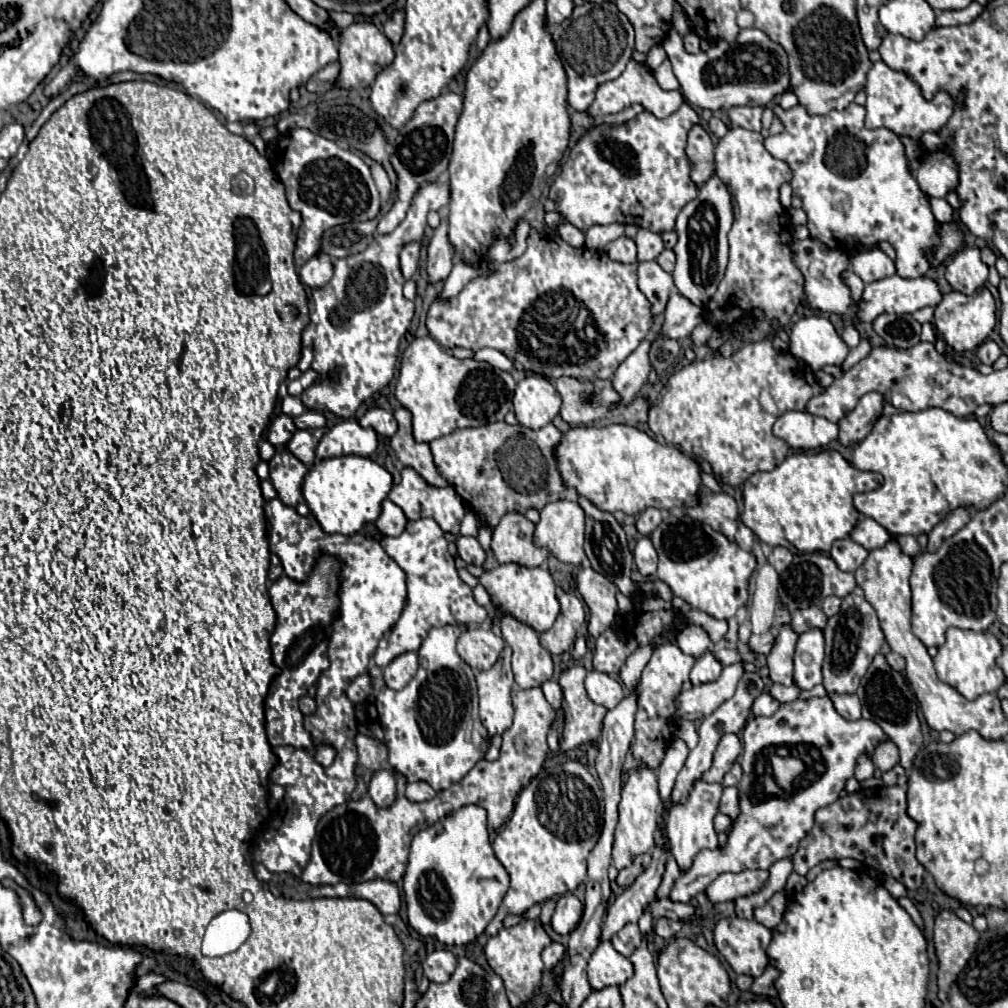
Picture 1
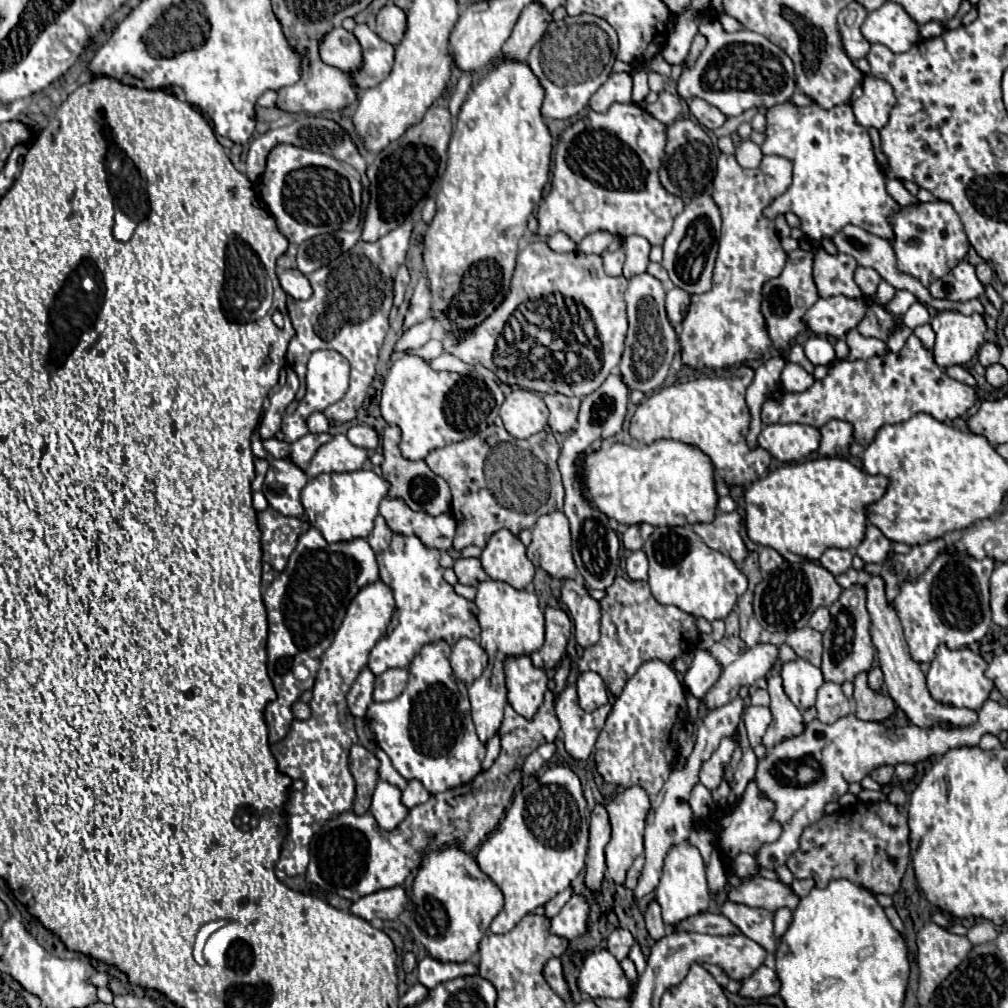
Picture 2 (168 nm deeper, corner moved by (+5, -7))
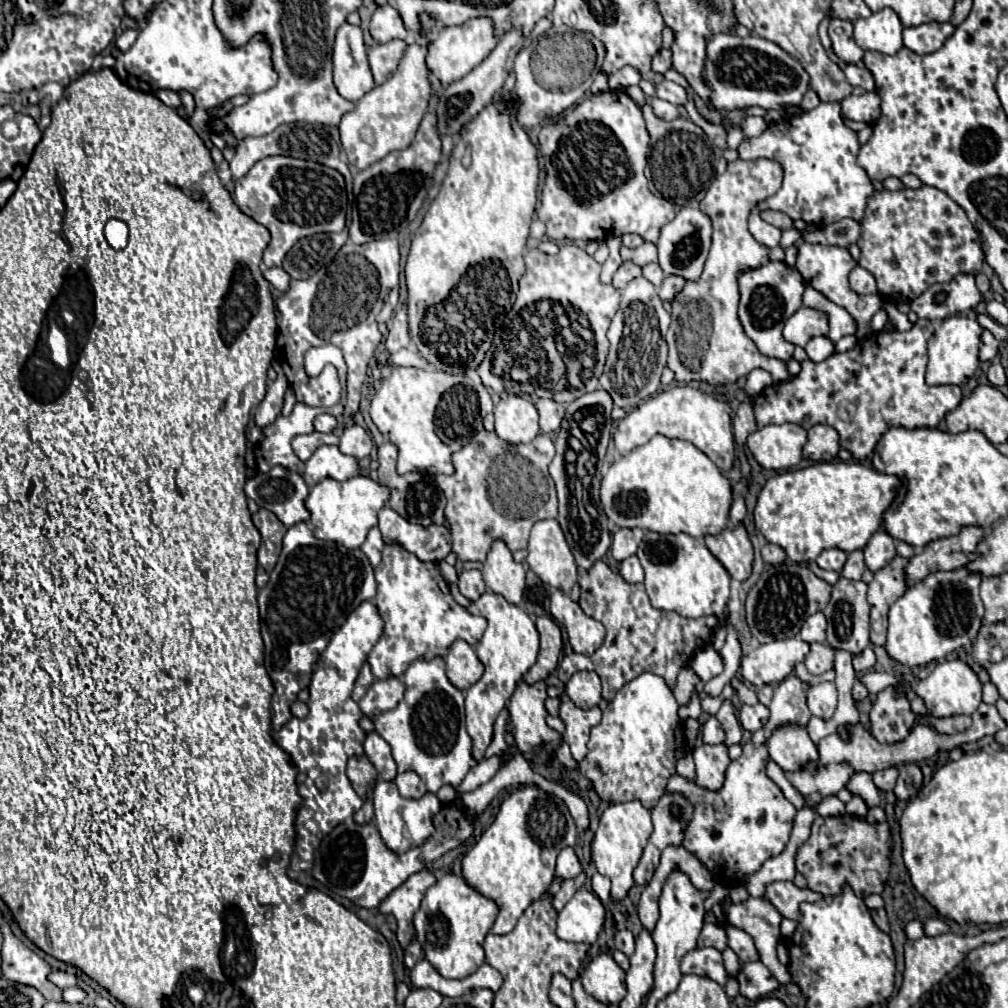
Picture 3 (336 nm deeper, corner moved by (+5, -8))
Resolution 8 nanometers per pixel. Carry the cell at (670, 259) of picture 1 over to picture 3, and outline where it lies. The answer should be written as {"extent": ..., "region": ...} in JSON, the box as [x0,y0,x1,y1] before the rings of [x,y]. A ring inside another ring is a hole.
{"extent":[642,263,664,287],"region":[[[648,263],[648,265],[644,265],[644,267],[642,267],[642,275],[644,275],[648,281],[652,281],[656,287],[660,287],[660,283],[664,281],[664,273],[662,273],[662,269],[660,269],[658,263]]]}

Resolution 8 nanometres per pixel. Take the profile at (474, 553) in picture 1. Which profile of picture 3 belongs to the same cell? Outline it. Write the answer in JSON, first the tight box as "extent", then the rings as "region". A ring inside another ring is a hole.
{"extent":[458,569,486,601],"region":[[[476,569],[464,571],[458,579],[458,587],[460,587],[460,593],[470,601],[476,601],[486,591],[486,585],[482,581],[482,573]]]}

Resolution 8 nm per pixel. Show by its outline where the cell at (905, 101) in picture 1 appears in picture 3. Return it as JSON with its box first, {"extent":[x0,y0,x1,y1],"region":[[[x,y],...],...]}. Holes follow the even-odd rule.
{"extent":[840,93,880,123],"region":[[[864,93],[864,95],[850,95],[840,101],[842,117],[850,121],[864,121],[874,123],[880,117],[880,97],[876,93]]]}

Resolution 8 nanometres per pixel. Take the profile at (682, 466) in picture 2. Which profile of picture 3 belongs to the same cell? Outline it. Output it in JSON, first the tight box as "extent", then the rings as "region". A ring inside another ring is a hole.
{"extent":[600,435,732,535],"region":[[[654,435],[646,445],[610,465],[600,489],[602,507],[618,527],[638,527],[656,533],[718,535],[728,527],[732,485],[720,469],[692,443]]]}

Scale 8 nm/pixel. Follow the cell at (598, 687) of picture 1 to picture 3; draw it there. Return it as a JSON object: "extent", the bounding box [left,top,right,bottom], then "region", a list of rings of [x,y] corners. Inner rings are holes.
{"extent":[564,671,600,709],"region":[[[578,671],[570,677],[564,691],[580,709],[590,709],[600,703],[600,677],[594,671]]]}

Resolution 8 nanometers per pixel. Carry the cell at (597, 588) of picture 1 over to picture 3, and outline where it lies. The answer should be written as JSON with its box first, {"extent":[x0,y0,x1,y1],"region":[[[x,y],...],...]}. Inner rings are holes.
{"extent":[550,589,606,655],"region":[[[554,589],[550,593],[550,613],[556,623],[564,623],[568,641],[576,653],[590,655],[602,645],[606,629],[600,621],[586,617],[578,603],[574,603],[566,593]]]}

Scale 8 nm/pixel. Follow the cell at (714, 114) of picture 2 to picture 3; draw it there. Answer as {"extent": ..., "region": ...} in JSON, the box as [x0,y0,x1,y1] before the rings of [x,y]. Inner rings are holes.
{"extent":[654,81,686,105],"region":[[[662,81],[662,83],[654,85],[654,87],[656,87],[656,95],[658,95],[660,99],[666,99],[666,101],[670,101],[670,103],[674,103],[674,105],[684,105],[684,101],[686,101],[686,91],[684,91],[680,85],[676,85],[676,83],[672,83],[672,81]]]}

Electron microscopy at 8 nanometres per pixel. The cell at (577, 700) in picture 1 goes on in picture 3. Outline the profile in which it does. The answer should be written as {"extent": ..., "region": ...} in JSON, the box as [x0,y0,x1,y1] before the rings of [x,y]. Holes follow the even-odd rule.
{"extent":[560,699,602,761],"region":[[[566,699],[562,701],[562,707],[560,707],[560,719],[566,725],[564,739],[570,745],[572,757],[576,761],[582,761],[586,757],[586,743],[590,737],[590,729],[598,725],[602,719],[600,707],[592,707],[584,711],[584,709],[578,709],[570,699]]]}

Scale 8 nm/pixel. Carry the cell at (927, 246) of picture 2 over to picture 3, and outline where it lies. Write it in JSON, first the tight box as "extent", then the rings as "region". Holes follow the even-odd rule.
{"extent":[858,185,984,303],"region":[[[922,185],[920,189],[874,191],[866,201],[866,213],[860,221],[858,247],[858,265],[874,275],[878,283],[878,295],[886,297],[886,301],[892,303],[910,303],[920,297],[926,287],[952,281],[958,273],[976,273],[984,263],[980,235],[966,217],[966,211],[958,203],[954,203],[944,191],[930,185]]]}

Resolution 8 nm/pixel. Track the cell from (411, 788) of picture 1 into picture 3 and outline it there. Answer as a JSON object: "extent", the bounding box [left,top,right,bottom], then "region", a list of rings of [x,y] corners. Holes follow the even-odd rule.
{"extent":[394,771,424,799],"region":[[[406,771],[406,773],[400,773],[400,775],[396,775],[394,783],[398,785],[398,789],[400,789],[400,795],[402,795],[402,797],[420,799],[420,797],[424,795],[422,781],[420,781],[418,773],[414,773],[414,771]]]}

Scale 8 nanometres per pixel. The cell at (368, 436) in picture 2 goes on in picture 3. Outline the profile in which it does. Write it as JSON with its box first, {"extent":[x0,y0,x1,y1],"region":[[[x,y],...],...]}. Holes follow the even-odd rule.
{"extent":[338,425,372,459],"region":[[[352,425],[348,429],[344,429],[342,437],[340,437],[340,443],[338,443],[338,449],[344,453],[344,455],[350,455],[350,457],[356,457],[356,459],[364,459],[370,455],[372,451],[372,437],[368,431],[364,431],[362,427],[358,425]]]}

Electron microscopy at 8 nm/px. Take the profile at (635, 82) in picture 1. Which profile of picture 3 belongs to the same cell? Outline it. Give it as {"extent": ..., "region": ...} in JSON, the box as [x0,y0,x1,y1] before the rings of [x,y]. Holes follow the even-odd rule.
{"extent":[652,99,680,121],"region":[[[654,99],[652,101],[652,107],[654,107],[654,113],[660,117],[660,119],[666,119],[666,121],[672,121],[680,115],[678,107],[668,103],[668,101],[662,101],[662,99]]]}

